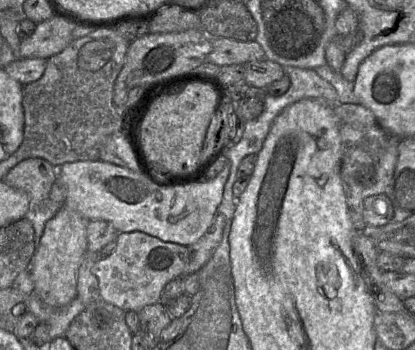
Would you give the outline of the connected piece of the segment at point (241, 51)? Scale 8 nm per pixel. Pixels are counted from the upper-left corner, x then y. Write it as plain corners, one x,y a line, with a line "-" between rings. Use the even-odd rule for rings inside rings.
212,38
212,51
206,57
206,61
220,67
264,59
265,53
256,41
243,42
231,38

